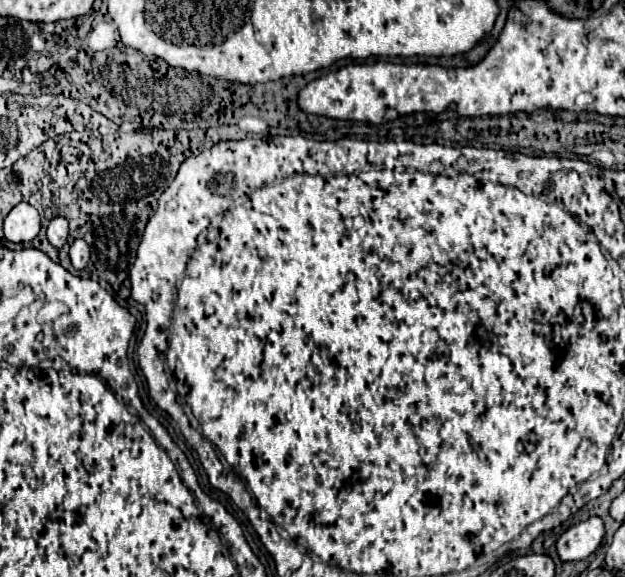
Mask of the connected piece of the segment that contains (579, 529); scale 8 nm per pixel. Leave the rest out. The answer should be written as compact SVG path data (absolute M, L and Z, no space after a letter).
M591 517L587 521L581 521L581 523L569 527L557 539L557 553L559 553L561 561L587 559L601 545L603 535L605 535L603 519Z

